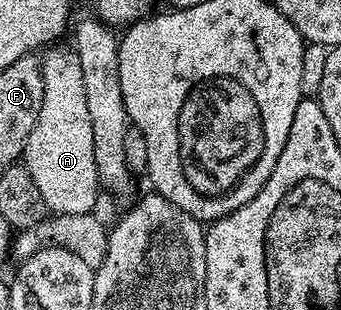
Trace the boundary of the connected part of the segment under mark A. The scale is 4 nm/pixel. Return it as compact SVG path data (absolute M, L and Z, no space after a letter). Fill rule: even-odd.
M75 50L52 51L43 56L40 68L44 78L44 96L42 109L38 113L38 121L34 129L30 129L30 137L24 146L22 165L34 177L34 185L38 185L38 193L42 193L42 201L49 212L58 215L87 215L96 203L96 194L102 188L98 181L98 169L94 165L94 133L90 130L90 112L86 106L86 88L82 86L82 65L78 65Z

